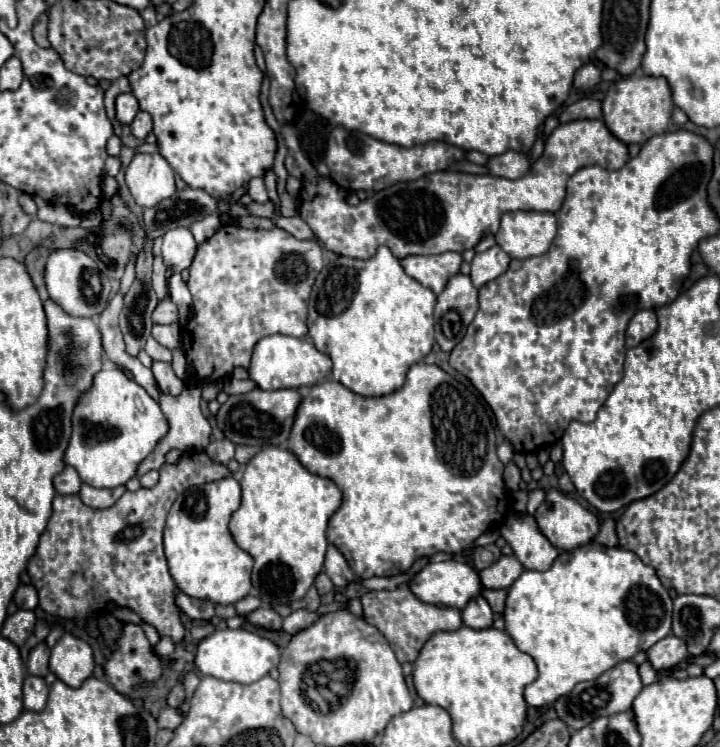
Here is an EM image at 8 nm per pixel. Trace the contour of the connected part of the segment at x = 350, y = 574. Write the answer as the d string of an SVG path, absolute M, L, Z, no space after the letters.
M330 545L328 551L326 551L326 561L324 561L324 573L332 579L332 583L336 587L346 587L348 583L352 583L356 579L354 571L350 569L350 565L346 563L344 555L340 555L340 551Z

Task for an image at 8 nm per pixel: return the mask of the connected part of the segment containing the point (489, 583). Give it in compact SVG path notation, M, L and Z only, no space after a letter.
M502 555L496 563L492 563L492 567L480 571L480 581L486 589L508 589L522 573L522 569L524 567L516 557Z

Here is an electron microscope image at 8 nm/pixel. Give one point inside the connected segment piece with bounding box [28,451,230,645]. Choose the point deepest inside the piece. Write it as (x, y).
(120, 549)

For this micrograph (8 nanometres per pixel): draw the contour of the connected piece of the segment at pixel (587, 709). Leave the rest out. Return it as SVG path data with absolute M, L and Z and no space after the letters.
M622 661L616 667L608 669L604 675L600 675L598 679L578 683L568 695L562 695L554 703L554 711L558 719L568 725L570 731L578 731L598 717L610 717L628 711L632 707L632 699L640 693L640 689L642 689L642 681L638 675L638 667L632 661Z

